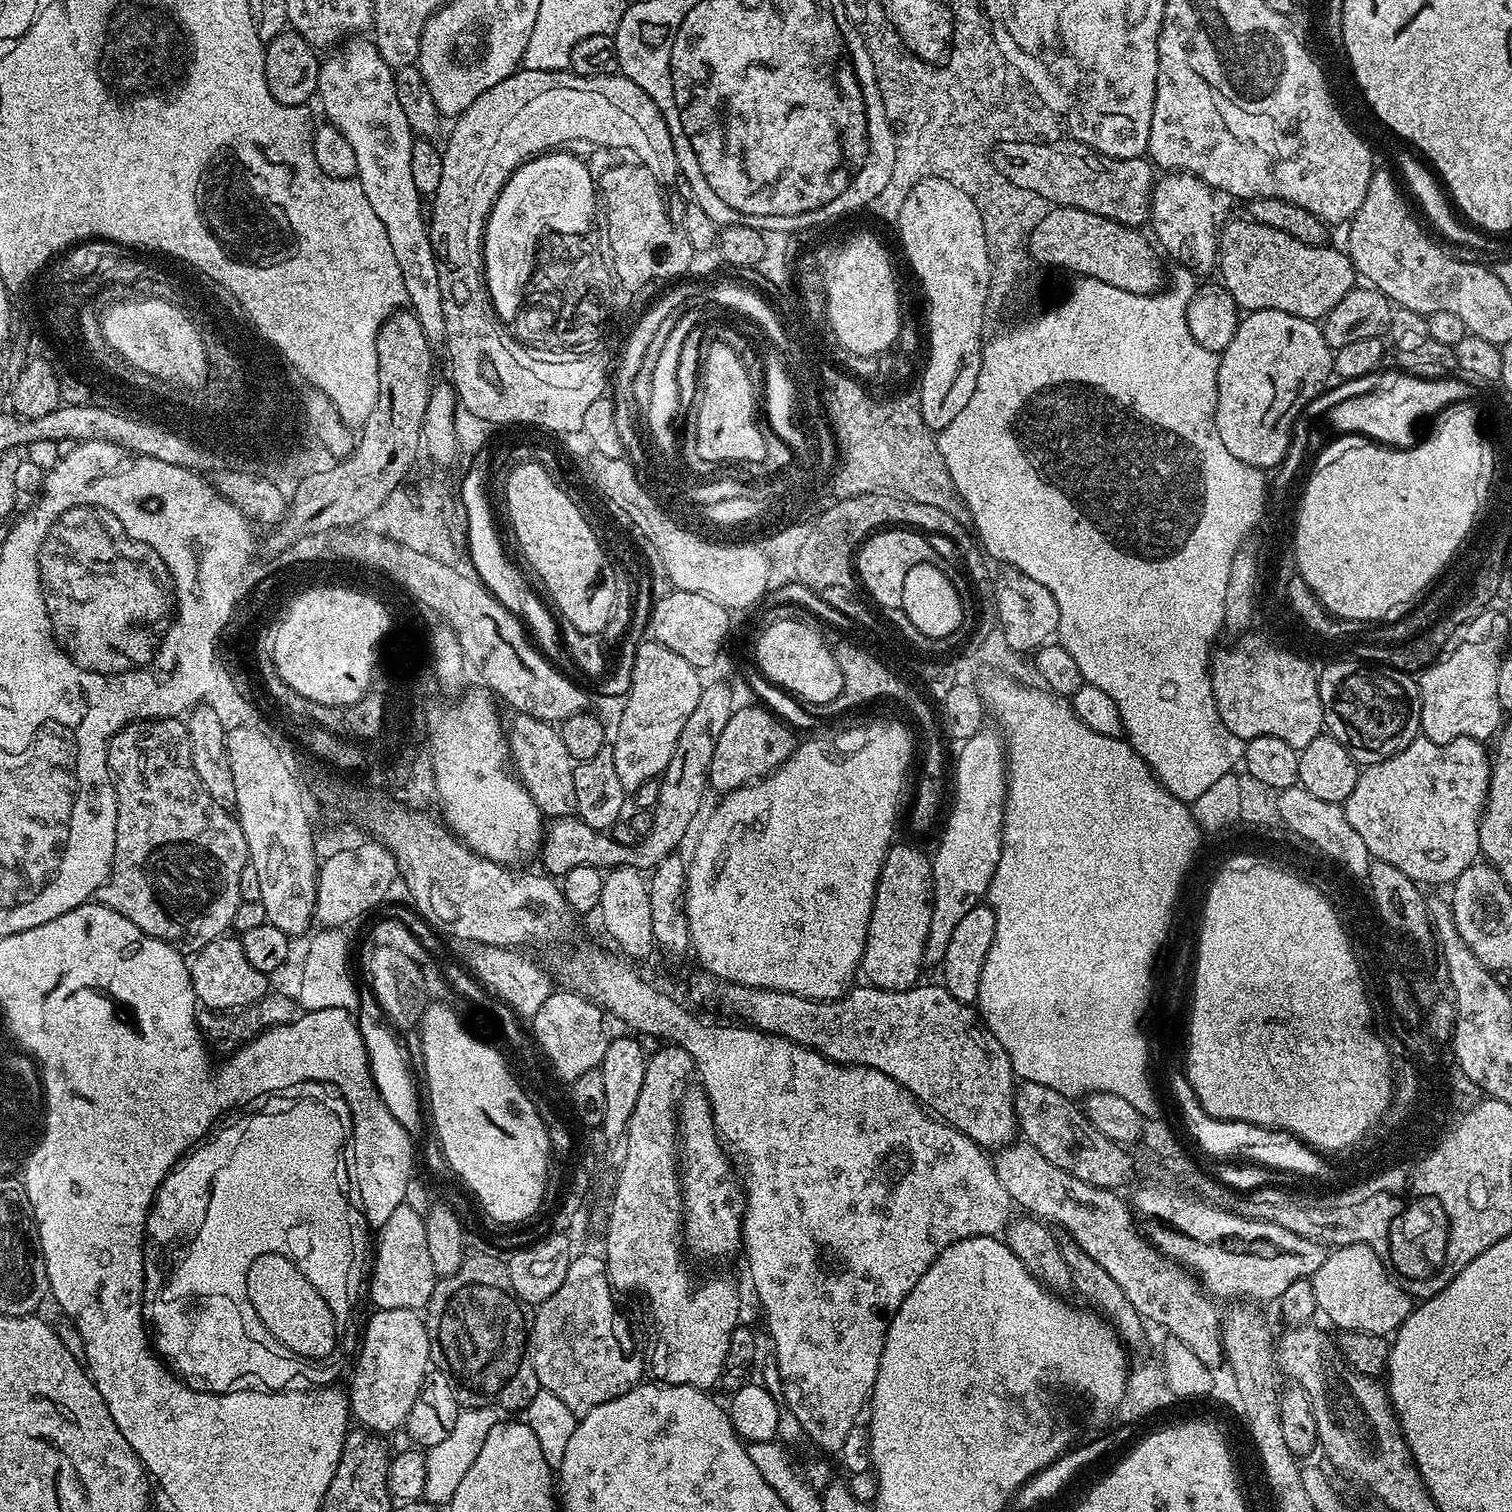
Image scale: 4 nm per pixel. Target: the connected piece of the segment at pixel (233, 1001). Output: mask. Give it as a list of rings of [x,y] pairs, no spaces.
[[[225,934],[214,938],[210,942],[206,942],[206,946],[195,949],[194,955],[190,960],[190,971],[192,973],[192,989],[196,995],[197,1001],[205,1009],[208,1010],[235,1010],[245,1008],[251,1004],[257,1004],[263,996],[268,995],[270,985],[268,985],[269,977],[265,973],[254,970],[254,966],[250,966],[246,954],[242,954],[242,946],[239,939],[235,935]]]

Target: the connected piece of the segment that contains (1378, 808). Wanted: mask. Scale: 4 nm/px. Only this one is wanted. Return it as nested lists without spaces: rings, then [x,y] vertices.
[[[1417,738],[1398,754],[1381,764],[1367,765],[1357,775],[1350,798],[1343,802],[1343,810],[1350,826],[1358,830],[1366,842],[1369,857],[1398,866],[1406,878],[1415,884],[1451,885],[1470,865],[1477,863],[1480,850],[1480,815],[1488,803],[1488,787],[1492,777],[1490,752],[1474,738],[1454,738],[1454,742],[1439,744]]]

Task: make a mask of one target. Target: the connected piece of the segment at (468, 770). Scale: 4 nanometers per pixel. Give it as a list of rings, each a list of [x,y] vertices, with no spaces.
[[[481,693],[473,694],[460,708],[444,713],[443,719],[435,724],[434,733],[437,783],[440,786],[437,803],[441,806],[439,815],[448,831],[471,852],[505,866],[516,866],[519,860],[535,857],[541,851],[546,820],[513,771],[508,740],[497,728],[495,712],[492,712],[487,697]]]

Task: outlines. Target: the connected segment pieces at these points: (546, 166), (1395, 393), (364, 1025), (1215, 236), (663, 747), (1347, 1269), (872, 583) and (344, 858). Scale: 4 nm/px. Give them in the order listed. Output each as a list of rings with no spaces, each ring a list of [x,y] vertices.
[[[569,148],[566,152],[560,152],[558,156],[548,154],[546,160],[530,164],[524,170],[520,170],[518,174],[508,174],[501,181],[500,188],[496,189],[496,194],[492,196],[492,203],[489,204],[494,218],[490,220],[490,224],[486,224],[483,228],[482,250],[488,250],[488,252],[482,252],[480,259],[488,260],[490,270],[496,270],[498,268],[496,262],[502,262],[502,256],[496,258],[496,252],[494,252],[494,258],[492,258],[492,234],[494,234],[494,240],[498,240],[498,236],[500,236],[500,240],[506,240],[508,242],[506,246],[512,246],[512,254],[516,254],[514,248],[518,246],[518,256],[512,256],[512,258],[520,258],[520,260],[528,262],[530,254],[532,254],[532,258],[538,258],[538,250],[540,250],[540,258],[544,258],[542,246],[546,246],[546,248],[550,246],[550,242],[536,242],[536,236],[544,230],[544,226],[560,228],[560,230],[582,230],[586,226],[590,210],[592,210],[592,194],[596,198],[594,188],[598,188],[598,186],[603,188],[602,183],[595,182],[591,176],[588,163],[589,161],[585,157],[577,156],[572,148]]]
[[[1402,374],[1388,388],[1384,386],[1336,404],[1325,415],[1324,420],[1336,430],[1335,433],[1344,436],[1360,433],[1366,435],[1363,437],[1387,447],[1411,447],[1415,443],[1414,430],[1420,420],[1432,415],[1435,417],[1449,405],[1457,404],[1470,396],[1473,385],[1469,381],[1456,379],[1454,376],[1422,379],[1419,376]]]
[[[367,986],[358,990],[359,1006],[356,1009],[357,1024],[359,1033],[362,1034],[363,1044],[366,1046],[367,1058],[371,1066],[371,1076],[374,1078],[375,1086],[382,1097],[390,1114],[397,1119],[411,1136],[418,1136],[422,1130],[422,1116],[420,1114],[420,1104],[422,1108],[422,1098],[418,1096],[418,1090],[408,1066],[408,1060],[394,1036],[395,1031],[389,1026],[388,1020],[381,1010],[377,996],[372,988]]]
[[[1174,172],[1165,173],[1153,183],[1152,202],[1149,208],[1149,225],[1152,224],[1154,230],[1153,237],[1157,245],[1163,250],[1165,255],[1170,254],[1177,265],[1190,269],[1197,275],[1212,271],[1218,262],[1219,255],[1219,227],[1218,212],[1220,210],[1216,202],[1215,189],[1202,182],[1201,179],[1191,173]]]
[[[653,640],[641,641],[635,652],[634,673],[631,674],[630,690],[624,698],[624,708],[620,714],[616,732],[614,728],[610,746],[614,766],[617,767],[618,778],[621,779],[625,793],[634,794],[646,782],[655,780],[664,773],[670,758],[672,758],[678,736],[700,700],[704,687],[700,676],[699,669],[693,667],[690,662],[679,657],[668,647]]]
[[[1365,1244],[1333,1247],[1310,1281],[1317,1309],[1324,1311],[1325,1318],[1345,1332],[1387,1337],[1395,1333],[1414,1307],[1413,1297],[1393,1280],[1378,1254],[1374,1254],[1374,1250]]]
[[[888,526],[877,530],[860,545],[854,557],[855,575],[859,583],[864,583],[866,591],[872,595],[876,604],[888,610],[900,609],[902,606],[902,585],[906,574],[912,567],[926,564],[937,559],[929,537],[923,531],[913,530],[908,526]]]
[[[376,842],[376,844],[360,844],[357,848],[344,848],[341,852],[336,852],[333,856],[326,857],[325,860],[323,857],[316,878],[315,923],[324,928],[343,929],[344,924],[358,919],[359,916],[366,915],[371,908],[378,907],[383,902],[384,895],[391,890],[392,883],[397,883],[397,880],[396,860],[392,857],[392,852],[380,842]]]

